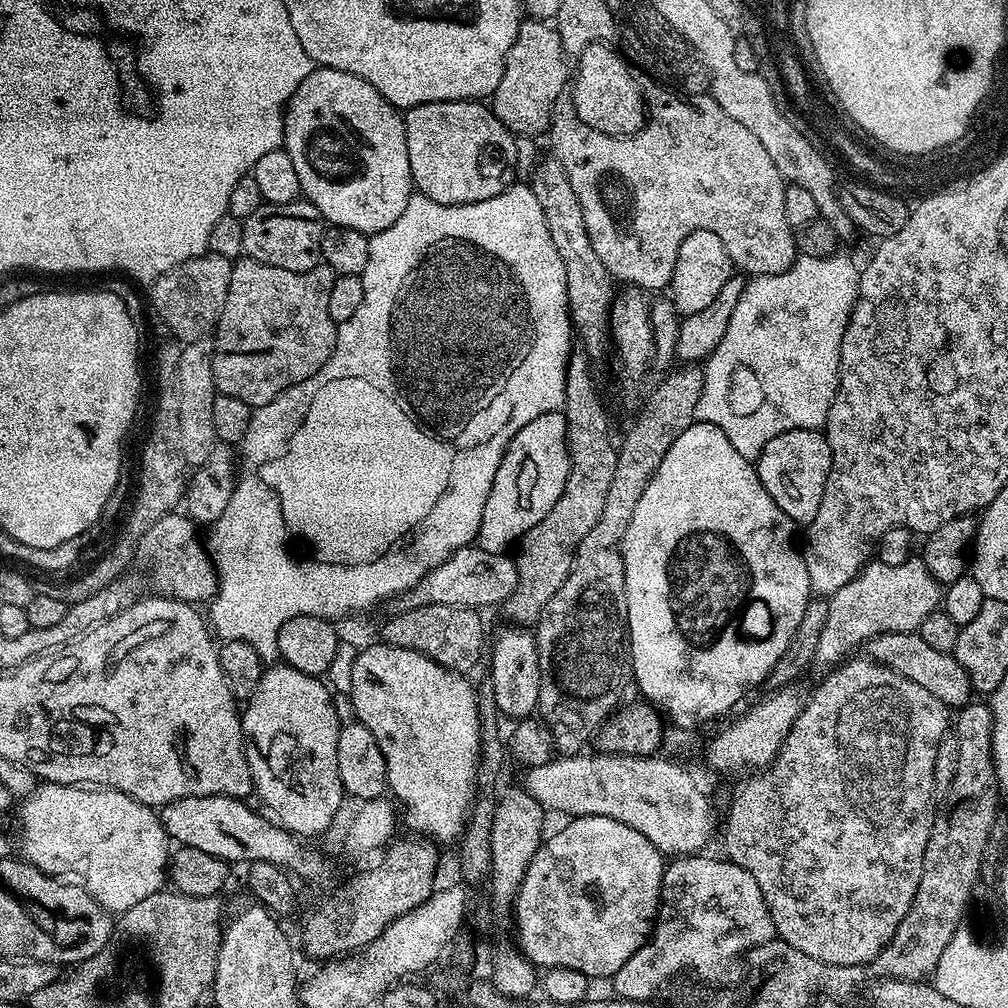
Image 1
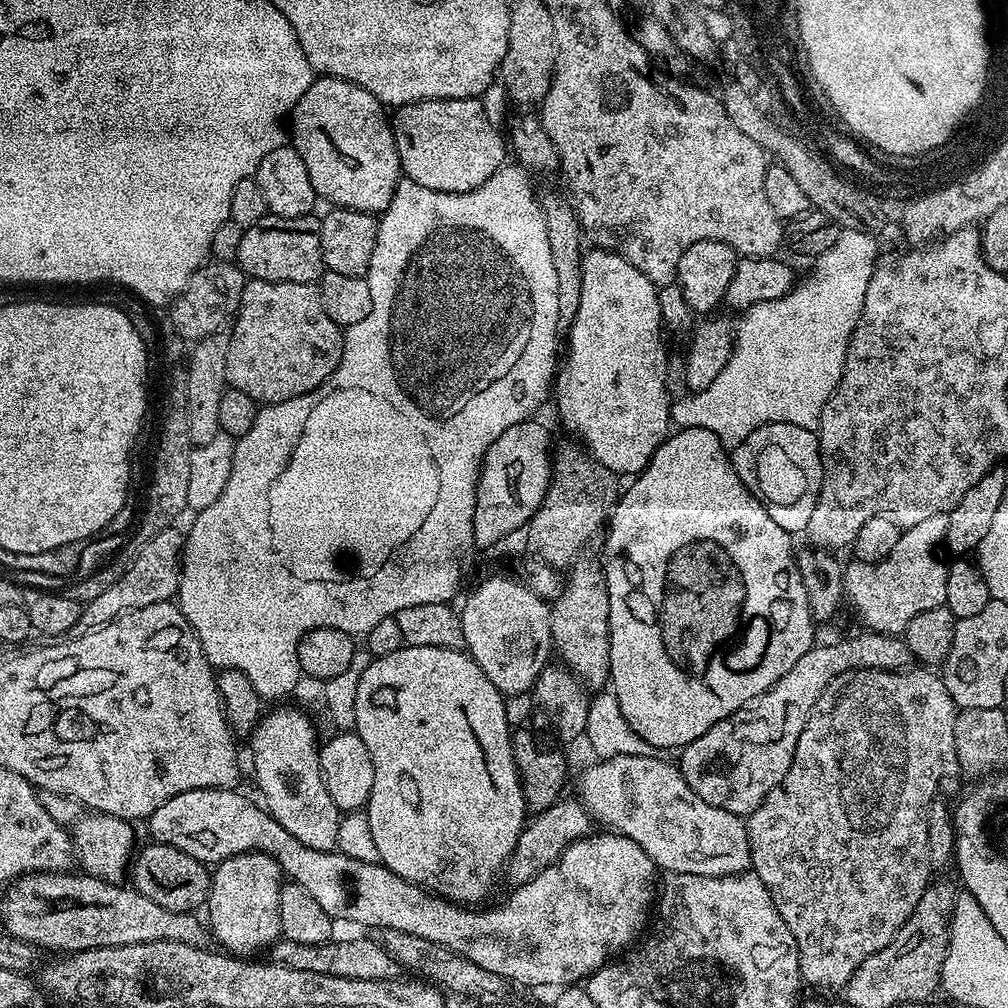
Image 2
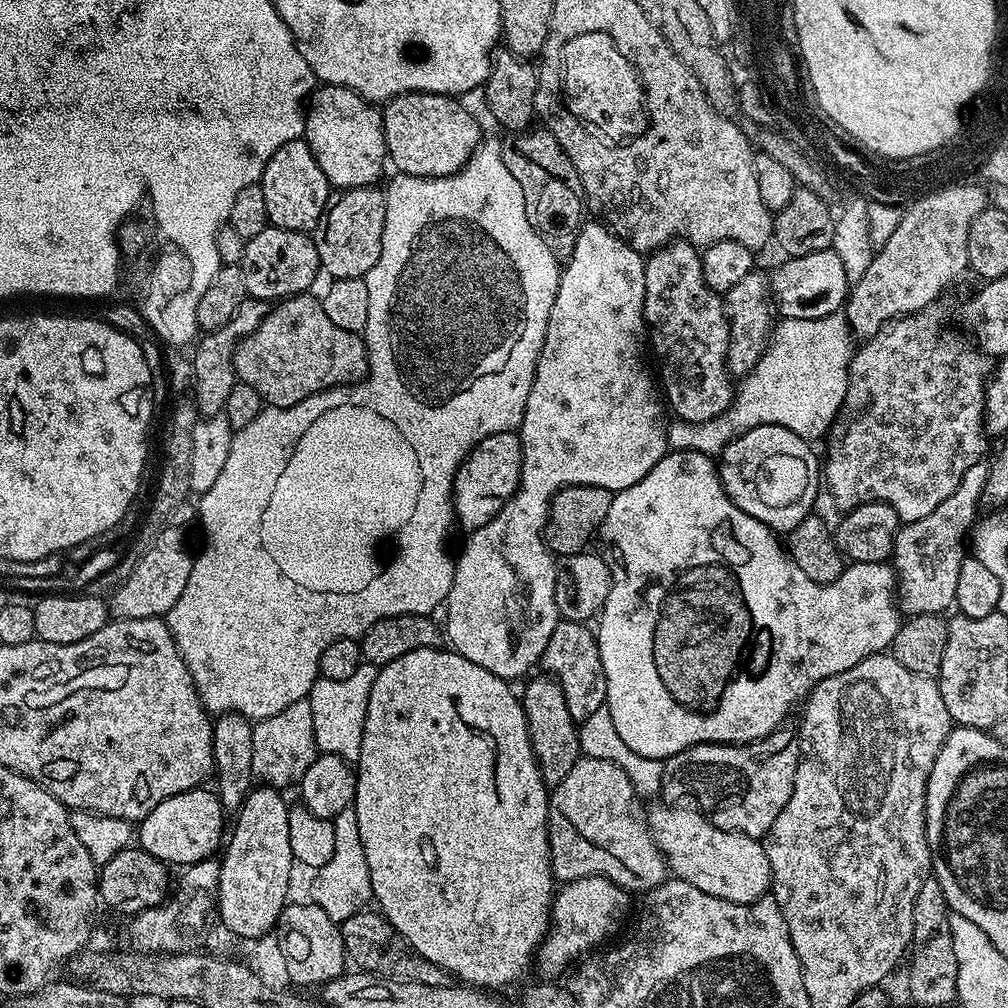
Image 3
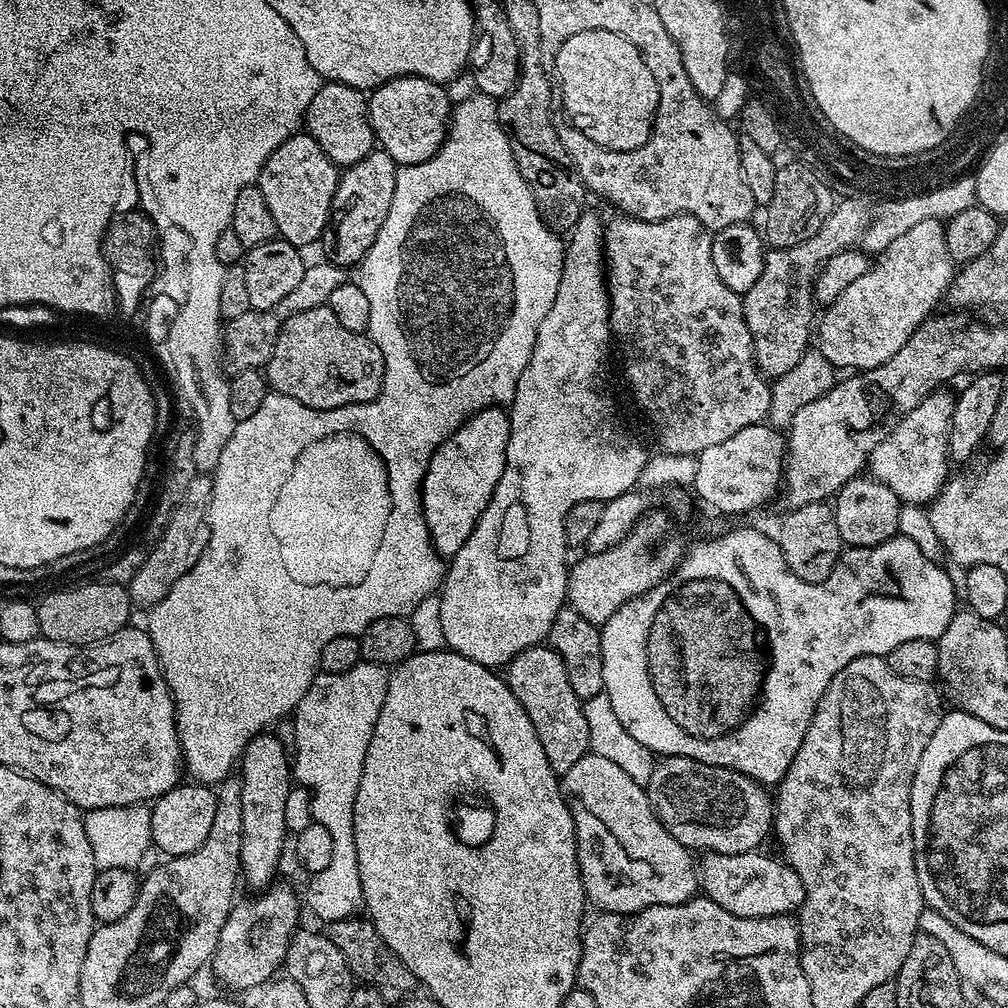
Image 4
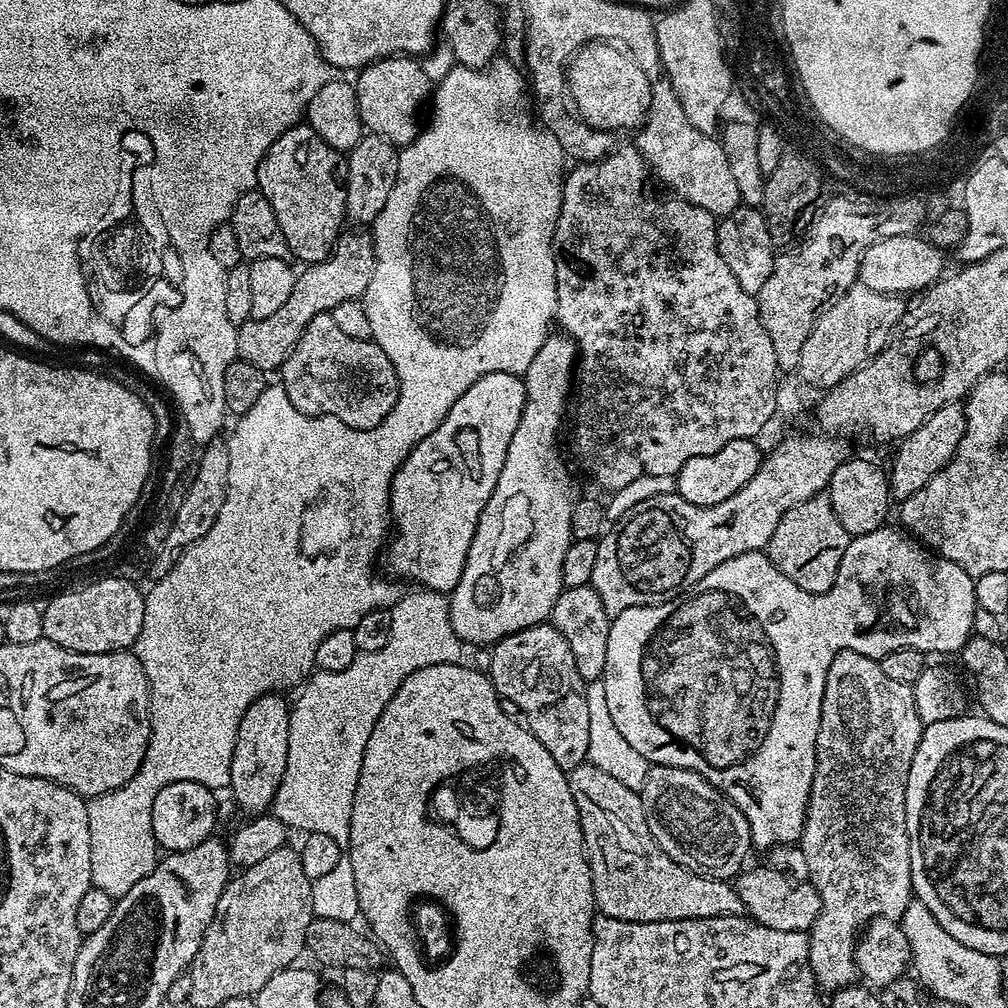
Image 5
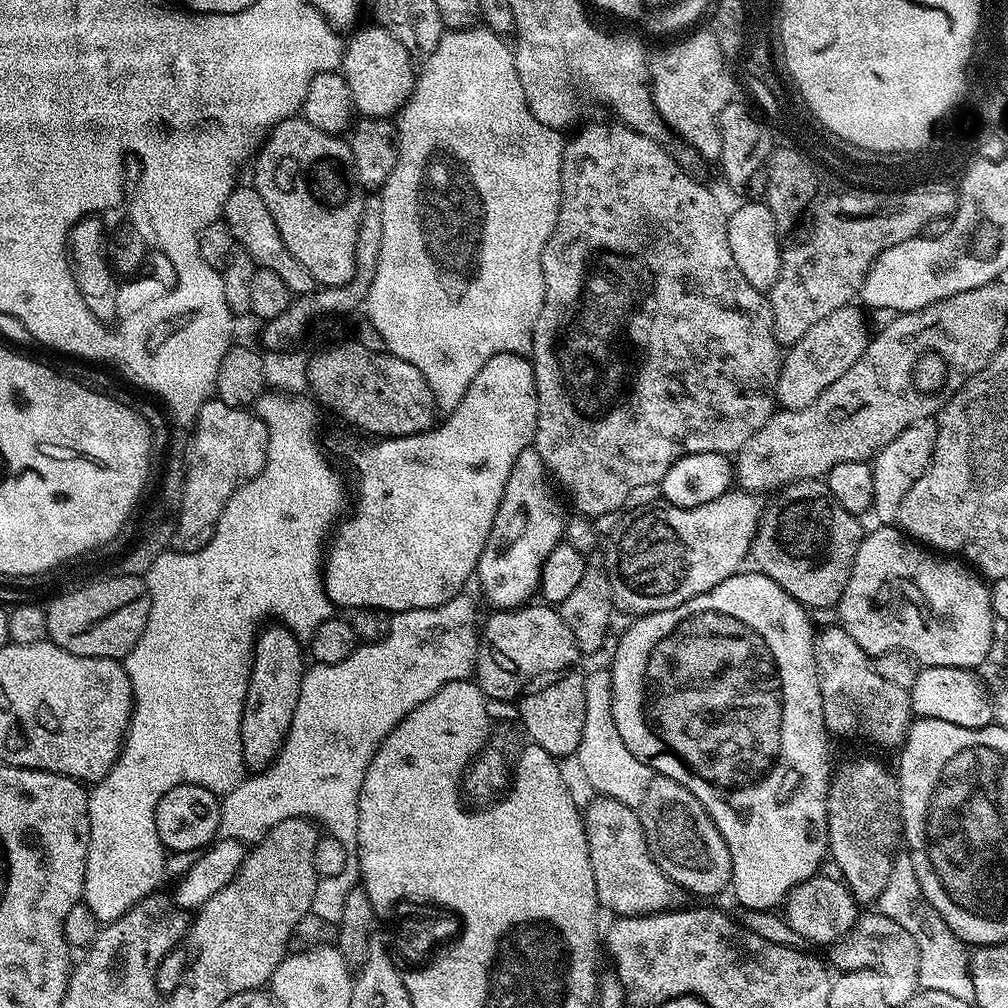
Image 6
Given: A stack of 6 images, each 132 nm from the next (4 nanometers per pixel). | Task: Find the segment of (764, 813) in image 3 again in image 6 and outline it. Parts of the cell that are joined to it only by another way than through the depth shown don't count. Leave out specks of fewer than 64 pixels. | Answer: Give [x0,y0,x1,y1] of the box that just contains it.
[638,775,731,896]

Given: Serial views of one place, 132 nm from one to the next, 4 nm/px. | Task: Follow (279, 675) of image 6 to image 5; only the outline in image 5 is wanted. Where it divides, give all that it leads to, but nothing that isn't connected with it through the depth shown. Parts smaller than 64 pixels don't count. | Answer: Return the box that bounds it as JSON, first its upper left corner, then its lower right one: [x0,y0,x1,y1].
[228,694,290,818]

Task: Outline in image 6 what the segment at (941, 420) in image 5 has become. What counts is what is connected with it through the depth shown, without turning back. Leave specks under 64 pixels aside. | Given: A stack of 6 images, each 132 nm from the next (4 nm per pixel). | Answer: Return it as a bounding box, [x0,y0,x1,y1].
[870,417,936,526]

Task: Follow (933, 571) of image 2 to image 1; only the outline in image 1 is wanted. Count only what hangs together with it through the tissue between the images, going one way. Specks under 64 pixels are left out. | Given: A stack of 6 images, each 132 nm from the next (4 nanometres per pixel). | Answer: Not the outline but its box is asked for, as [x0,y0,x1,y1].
[815,558,942,666]

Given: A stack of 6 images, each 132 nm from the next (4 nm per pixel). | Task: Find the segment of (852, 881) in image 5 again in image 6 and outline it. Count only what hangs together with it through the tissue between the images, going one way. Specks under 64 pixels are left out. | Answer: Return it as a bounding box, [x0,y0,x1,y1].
[816,626,914,749]

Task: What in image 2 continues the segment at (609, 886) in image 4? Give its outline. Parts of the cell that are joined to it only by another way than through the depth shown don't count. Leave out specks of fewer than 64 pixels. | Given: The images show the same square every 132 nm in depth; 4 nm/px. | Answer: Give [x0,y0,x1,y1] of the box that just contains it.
[502,798,590,889]

